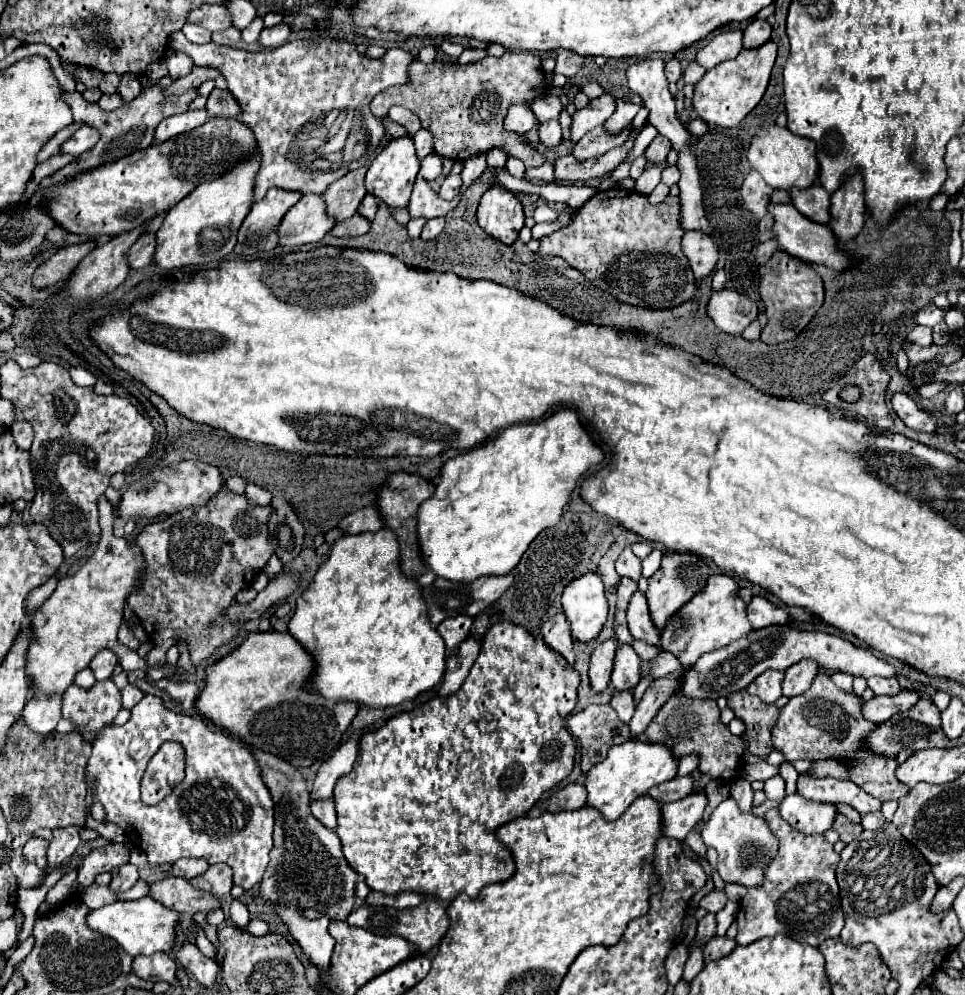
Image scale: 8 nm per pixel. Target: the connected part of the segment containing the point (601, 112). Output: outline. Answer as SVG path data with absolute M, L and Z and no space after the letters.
M604 91L602 97L592 99L584 109L578 109L572 115L572 131L570 131L572 141L582 139L588 131L602 125L614 113L614 109L616 109L616 101L610 95L610 91Z

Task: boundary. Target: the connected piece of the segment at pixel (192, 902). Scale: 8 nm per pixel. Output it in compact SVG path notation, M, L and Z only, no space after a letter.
M166 877L162 881L152 883L148 895L160 901L168 909L178 913L188 913L188 915L194 915L196 911L208 913L220 907L220 901L214 895L194 889L186 879L180 877Z

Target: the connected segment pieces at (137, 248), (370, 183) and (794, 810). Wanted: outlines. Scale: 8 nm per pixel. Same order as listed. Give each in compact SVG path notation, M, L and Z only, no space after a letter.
M154 233L142 235L142 237L128 249L128 255L126 255L128 267L130 267L130 269L142 269L142 267L150 265L150 263L152 263L152 251L154 251L154 247L156 247Z
M408 135L396 137L396 139L390 139L384 145L384 149L374 157L374 161L368 167L364 185L366 185L368 193L380 197L386 205L390 205L394 209L396 207L406 207L408 205L408 195L410 195L412 185L414 185L416 175L418 175L418 169L420 169L420 161L414 153L412 137L408 137Z
M798 793L788 795L780 803L778 811L780 817L788 821L790 827L802 835L828 831L836 815L836 807L832 807L830 803L812 803Z

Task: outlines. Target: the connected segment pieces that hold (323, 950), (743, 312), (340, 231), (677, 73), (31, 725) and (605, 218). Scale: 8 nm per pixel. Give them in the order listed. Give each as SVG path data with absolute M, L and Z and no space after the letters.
M292 903L290 907L276 907L276 913L282 917L282 921L288 925L292 937L300 943L306 957L316 965L318 969L328 967L330 955L334 949L334 939L328 935L328 917L320 917L314 921L308 921L302 917L302 911L296 909Z
M736 289L712 291L706 307L708 317L724 333L742 333L758 315L758 307L752 299L738 293Z
M354 215L354 217L348 219L348 221L336 223L330 233L332 233L334 237L356 237L356 235L364 235L368 229L370 229L370 223L368 223L364 217Z
M670 59L666 63L666 77L668 77L668 81L678 81L682 77L682 67L680 67L678 59Z
M54 695L52 699L30 699L22 711L22 719L28 731L46 737L62 719L60 695Z
M614 187L598 191L576 209L568 227L542 237L536 255L562 257L592 285L608 291L622 303L648 309L670 309L686 303L696 293L696 277L680 249L682 235L678 197L668 195L662 203L652 205L646 195Z

